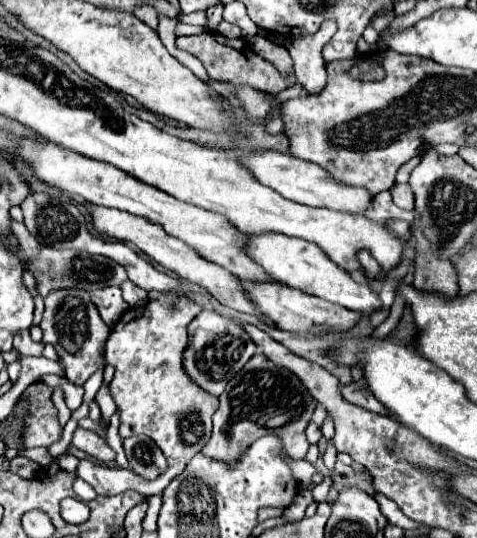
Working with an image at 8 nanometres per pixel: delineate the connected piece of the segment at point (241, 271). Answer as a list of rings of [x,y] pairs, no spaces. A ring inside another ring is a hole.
[[[22,138],[20,150],[16,156],[20,160],[24,160],[36,172],[36,176],[40,180],[44,180],[46,184],[52,184],[52,186],[56,186],[72,196],[84,198],[86,202],[100,204],[100,206],[112,206],[116,210],[124,210],[124,212],[148,218],[150,222],[160,224],[170,236],[192,246],[206,260],[220,264],[222,268],[226,268],[228,272],[232,272],[234,276],[238,276],[242,280],[276,282],[276,280],[272,280],[270,274],[266,274],[262,270],[262,266],[258,266],[248,256],[248,252],[246,252],[248,236],[242,234],[240,230],[236,230],[224,216],[220,216],[216,212],[208,212],[200,206],[180,202],[180,200],[172,198],[170,194],[132,178],[130,174],[112,168],[110,164],[80,156],[80,154],[76,154],[64,146],[58,146],[54,142],[34,142],[34,140]]]

